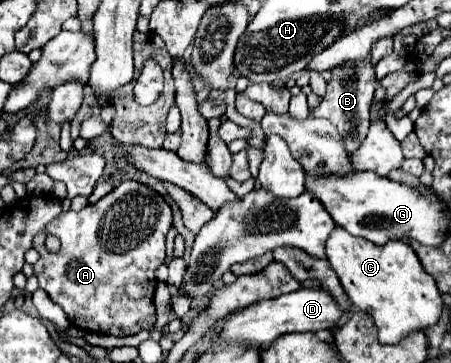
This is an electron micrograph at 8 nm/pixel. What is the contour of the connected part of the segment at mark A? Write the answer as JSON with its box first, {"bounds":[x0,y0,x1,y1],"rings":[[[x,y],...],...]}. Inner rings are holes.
{"bounds":[33,180,173,336],"rings":[[[133,180],[121,182],[97,204],[85,206],[81,212],[69,210],[59,214],[53,222],[49,222],[49,226],[45,226],[41,234],[37,234],[33,248],[39,252],[39,260],[33,264],[33,270],[39,280],[39,288],[65,310],[71,326],[77,326],[79,330],[113,336],[133,336],[141,330],[151,330],[155,324],[155,270],[165,262],[165,238],[171,222],[173,212],[169,204],[155,194],[153,188]],[[47,234],[53,234],[61,240],[61,250],[57,254],[41,250],[43,236]]]}

